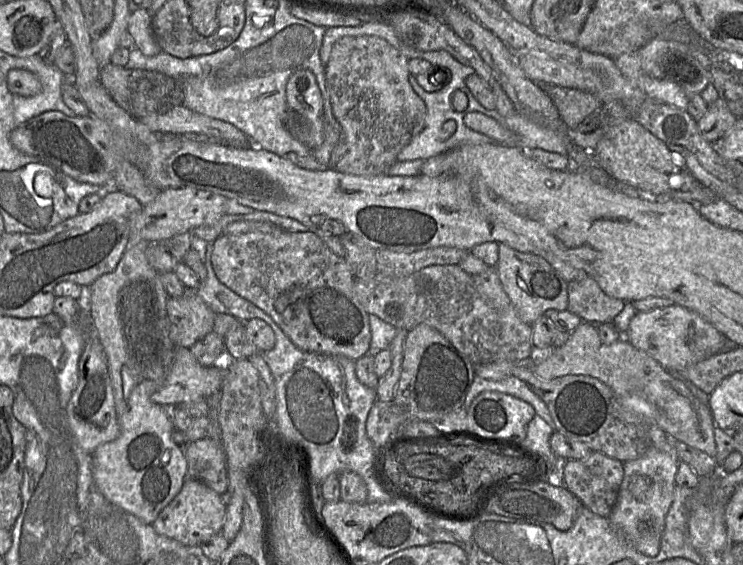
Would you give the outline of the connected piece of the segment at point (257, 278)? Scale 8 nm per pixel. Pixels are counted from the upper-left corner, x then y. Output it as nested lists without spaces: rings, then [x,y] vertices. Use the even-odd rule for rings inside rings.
[[[276,227],[268,233],[223,234],[213,243],[211,262],[222,284],[269,315],[300,350],[344,356],[354,361],[369,352],[371,341],[369,314],[356,296],[355,276],[344,257],[334,254],[319,236],[319,232],[296,233]],[[291,288],[300,288],[301,297],[289,305],[283,313],[277,312],[274,307],[276,299]]]

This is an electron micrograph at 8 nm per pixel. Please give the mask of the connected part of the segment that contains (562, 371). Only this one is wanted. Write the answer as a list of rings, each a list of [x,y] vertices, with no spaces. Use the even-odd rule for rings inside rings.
[[[582,321],[570,334],[567,342],[554,349],[552,355],[533,366],[534,373],[543,380],[567,375],[594,377],[612,389],[620,406],[654,422],[673,441],[681,441],[716,457],[714,421],[709,405],[700,402],[680,375],[666,371],[654,358],[635,348],[626,338],[604,344],[595,324]]]

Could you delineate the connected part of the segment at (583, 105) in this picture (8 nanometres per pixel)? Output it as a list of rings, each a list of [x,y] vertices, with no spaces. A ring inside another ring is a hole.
[[[542,85],[542,87],[556,107],[568,131],[577,128],[603,104],[597,96],[582,90],[556,85]]]

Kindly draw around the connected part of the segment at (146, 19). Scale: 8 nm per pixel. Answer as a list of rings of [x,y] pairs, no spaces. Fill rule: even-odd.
[[[139,9],[131,12],[127,25],[127,32],[134,39],[134,48],[146,56],[155,56],[162,51],[152,29],[152,18],[148,9]]]

